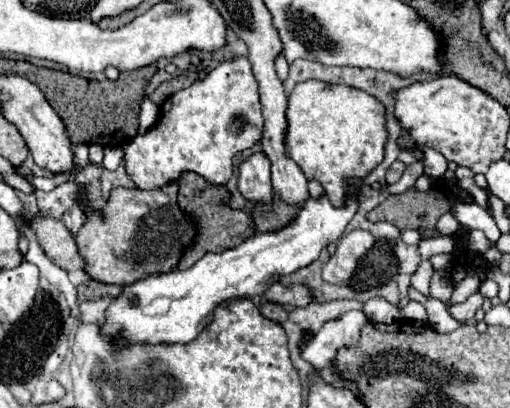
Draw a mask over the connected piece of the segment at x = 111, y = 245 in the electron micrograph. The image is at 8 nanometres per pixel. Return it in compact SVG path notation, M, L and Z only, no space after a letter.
M178 184L164 188L114 188L104 208L88 210L82 228L76 232L76 246L84 256L86 274L104 284L132 284L144 276L164 274L176 268L182 248L190 246L196 236L196 226L176 202Z

